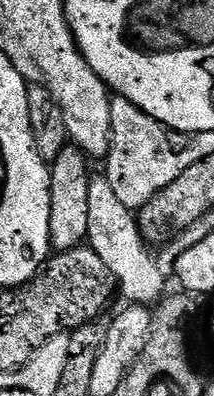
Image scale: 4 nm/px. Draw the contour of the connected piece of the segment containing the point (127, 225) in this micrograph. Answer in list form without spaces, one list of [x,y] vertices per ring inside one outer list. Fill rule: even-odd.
[[[93,175],[90,176],[89,182],[91,183],[91,187],[87,198],[88,248],[93,249],[99,255],[99,259],[103,259],[103,263],[107,263],[107,267],[119,286],[120,296],[122,293],[126,297],[124,299],[126,302],[146,307],[152,306],[154,303],[160,301],[166,292],[165,281],[167,281],[167,274],[161,269],[158,258],[156,256],[153,258],[149,254],[150,246],[147,244],[145,238],[141,236],[141,227],[134,210],[123,207],[122,200],[115,195],[115,190],[111,187],[109,180],[104,175]]]

